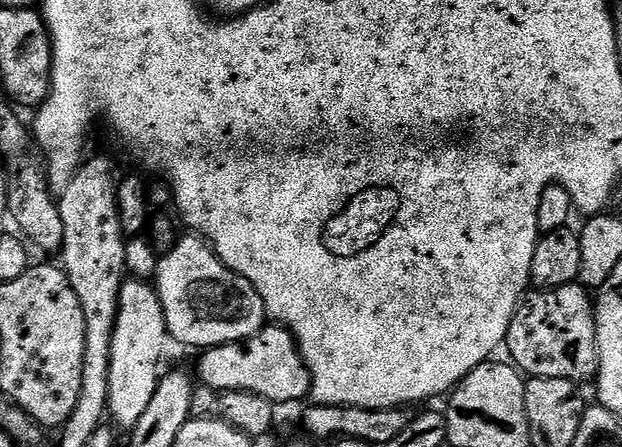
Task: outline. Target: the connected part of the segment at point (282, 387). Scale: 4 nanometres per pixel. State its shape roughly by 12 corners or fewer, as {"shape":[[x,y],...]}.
{"shape":[[283,325],[209,347],[199,382],[277,405],[312,394],[312,374]]}

